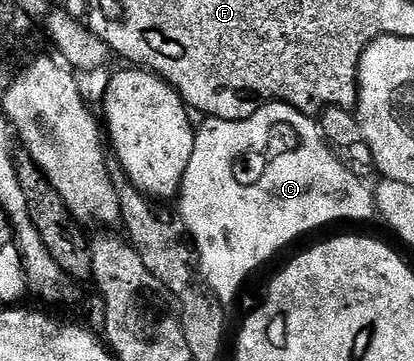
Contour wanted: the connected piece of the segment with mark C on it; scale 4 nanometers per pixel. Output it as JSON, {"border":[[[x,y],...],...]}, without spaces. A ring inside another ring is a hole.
{"border":[[[267,101],[248,119],[229,121],[219,117],[206,117],[203,125],[197,126],[192,147],[192,159],[188,159],[188,171],[184,171],[182,187],[178,191],[176,204],[182,212],[181,224],[192,242],[200,276],[209,292],[219,301],[229,303],[238,297],[242,284],[261,267],[270,261],[285,245],[293,243],[297,237],[318,229],[321,225],[330,225],[333,221],[370,221],[376,217],[374,195],[371,186],[363,178],[352,175],[340,159],[322,139],[319,126],[313,116],[293,109],[283,101]],[[277,125],[287,125],[295,129],[306,142],[274,157],[266,165],[266,170],[251,185],[245,185],[234,174],[234,164],[253,147],[269,135],[270,129]]]}

